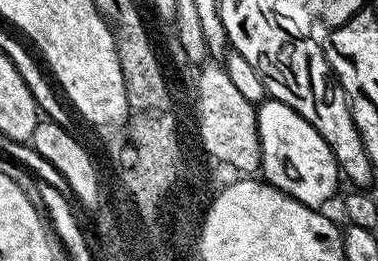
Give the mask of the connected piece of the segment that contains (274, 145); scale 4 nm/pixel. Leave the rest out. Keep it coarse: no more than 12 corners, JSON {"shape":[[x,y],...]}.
{"shape":[[272,98],[258,105],[264,181],[322,209],[341,183],[323,136]]}

